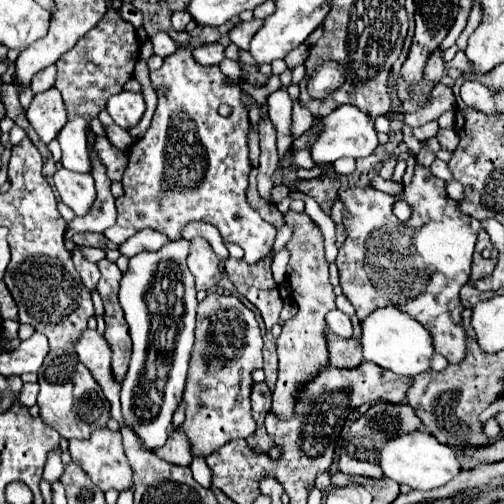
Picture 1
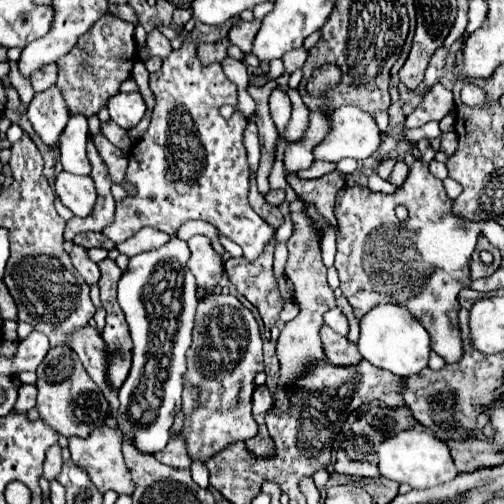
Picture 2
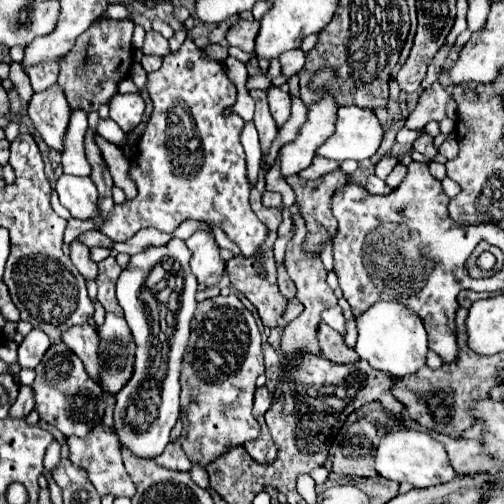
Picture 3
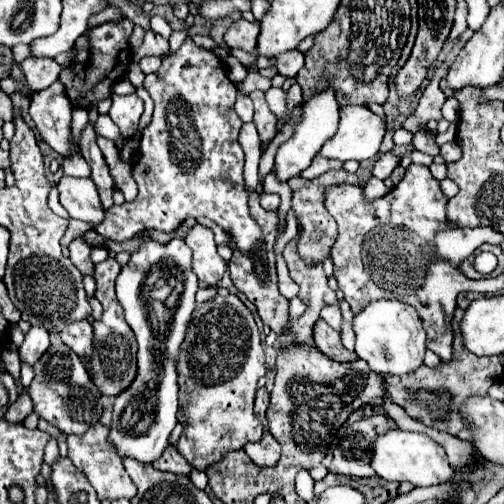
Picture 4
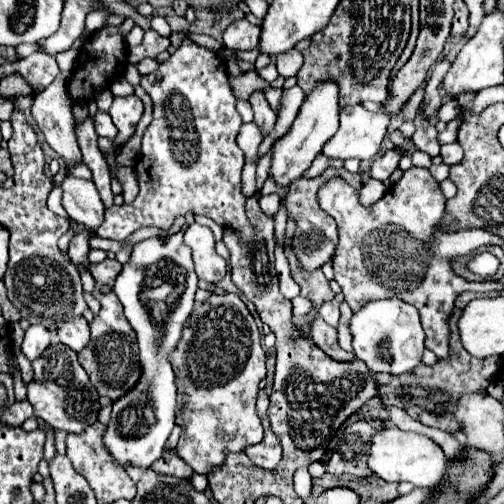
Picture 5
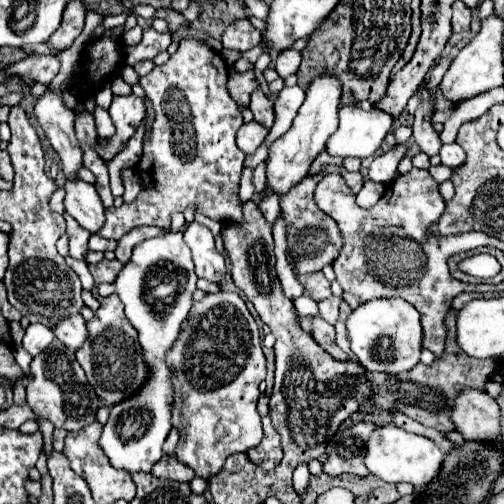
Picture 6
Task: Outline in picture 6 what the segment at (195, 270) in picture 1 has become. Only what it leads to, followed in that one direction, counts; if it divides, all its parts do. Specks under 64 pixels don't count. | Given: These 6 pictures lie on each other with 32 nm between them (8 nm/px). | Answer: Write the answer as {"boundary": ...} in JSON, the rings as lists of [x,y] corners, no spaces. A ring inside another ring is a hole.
{"boundary":[[[192,222],[184,232],[184,242],[192,250],[192,260],[196,264],[198,278],[210,282],[222,282],[226,274],[226,262],[224,256],[220,256],[214,248],[212,232],[206,226]]]}

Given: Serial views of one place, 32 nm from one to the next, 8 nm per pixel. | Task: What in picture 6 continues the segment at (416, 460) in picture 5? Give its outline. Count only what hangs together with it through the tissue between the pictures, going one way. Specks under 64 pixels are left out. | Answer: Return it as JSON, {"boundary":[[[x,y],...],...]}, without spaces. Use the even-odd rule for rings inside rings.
{"boundary":[[[390,424],[390,426],[380,426],[380,428],[376,428],[372,432],[372,436],[370,436],[368,444],[366,444],[364,462],[366,462],[368,470],[374,476],[378,476],[380,480],[394,482],[394,484],[398,484],[398,482],[410,482],[416,488],[426,488],[440,474],[440,468],[444,464],[444,454],[426,436],[410,434],[410,432],[406,432],[406,430]]]}

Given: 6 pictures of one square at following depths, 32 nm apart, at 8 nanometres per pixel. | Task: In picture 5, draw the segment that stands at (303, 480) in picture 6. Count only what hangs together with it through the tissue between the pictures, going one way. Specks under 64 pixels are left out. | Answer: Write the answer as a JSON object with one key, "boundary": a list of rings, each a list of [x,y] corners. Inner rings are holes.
{"boundary":[[[306,468],[296,470],[296,474],[294,474],[294,488],[296,488],[296,494],[300,498],[304,498],[304,500],[312,496],[312,476],[308,474]]]}

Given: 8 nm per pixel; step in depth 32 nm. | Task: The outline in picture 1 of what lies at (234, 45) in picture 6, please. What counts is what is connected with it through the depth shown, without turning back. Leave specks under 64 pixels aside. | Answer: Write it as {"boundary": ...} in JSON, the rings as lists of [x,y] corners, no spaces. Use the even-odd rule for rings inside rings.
{"boundary":[[[250,20],[250,22],[238,22],[232,30],[230,30],[230,40],[238,46],[238,48],[244,48],[248,50],[248,44],[252,40],[252,36],[262,28],[262,20]]]}

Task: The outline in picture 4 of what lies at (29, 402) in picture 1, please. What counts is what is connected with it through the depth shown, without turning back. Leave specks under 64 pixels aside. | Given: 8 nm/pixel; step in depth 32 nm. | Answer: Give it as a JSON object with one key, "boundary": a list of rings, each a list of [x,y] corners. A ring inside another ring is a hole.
{"boundary":[[[28,388],[18,396],[18,400],[6,410],[6,420],[10,422],[22,422],[28,414],[32,414],[32,398],[28,396]]]}

